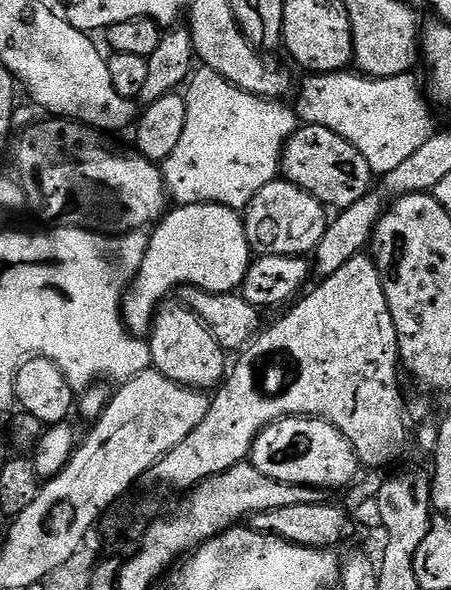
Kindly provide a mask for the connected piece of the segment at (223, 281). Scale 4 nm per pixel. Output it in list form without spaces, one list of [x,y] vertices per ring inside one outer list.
[[[223,204],[171,207],[157,221],[153,231],[149,233],[148,254],[144,254],[144,262],[140,262],[140,270],[122,299],[122,321],[130,335],[139,338],[149,337],[150,329],[154,327],[154,315],[173,288],[206,288],[208,285],[209,291],[215,294],[237,293],[252,259],[245,219]]]

